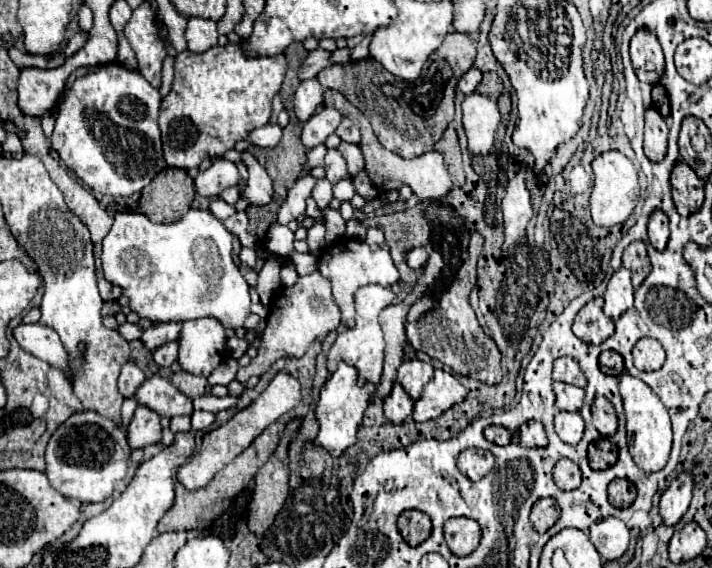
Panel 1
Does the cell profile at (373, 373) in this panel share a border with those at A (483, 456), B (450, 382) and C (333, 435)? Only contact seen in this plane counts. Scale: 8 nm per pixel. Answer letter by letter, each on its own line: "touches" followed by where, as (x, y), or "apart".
A: apart
B: apart
C: touches (357, 374)

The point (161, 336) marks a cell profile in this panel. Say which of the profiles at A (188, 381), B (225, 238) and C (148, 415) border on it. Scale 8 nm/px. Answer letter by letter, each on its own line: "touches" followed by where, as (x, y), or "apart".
A: apart
B: touches (166, 321)
C: apart

